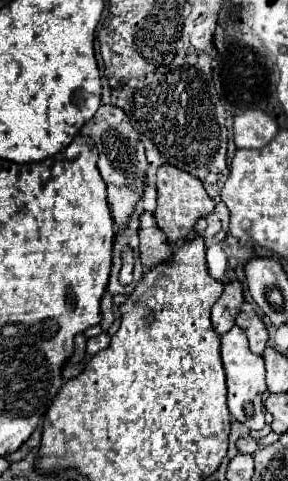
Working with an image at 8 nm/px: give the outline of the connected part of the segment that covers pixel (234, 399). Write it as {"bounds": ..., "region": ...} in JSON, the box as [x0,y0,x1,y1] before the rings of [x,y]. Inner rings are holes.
{"bounds":[222,327,266,431],"region":[[[232,327],[228,333],[222,335],[222,363],[226,371],[226,385],[228,385],[228,409],[234,415],[236,421],[246,425],[248,429],[260,431],[264,423],[264,411],[262,411],[262,395],[266,391],[266,379],[264,379],[264,359],[260,355],[254,355],[248,347],[246,333],[240,327]]]}

